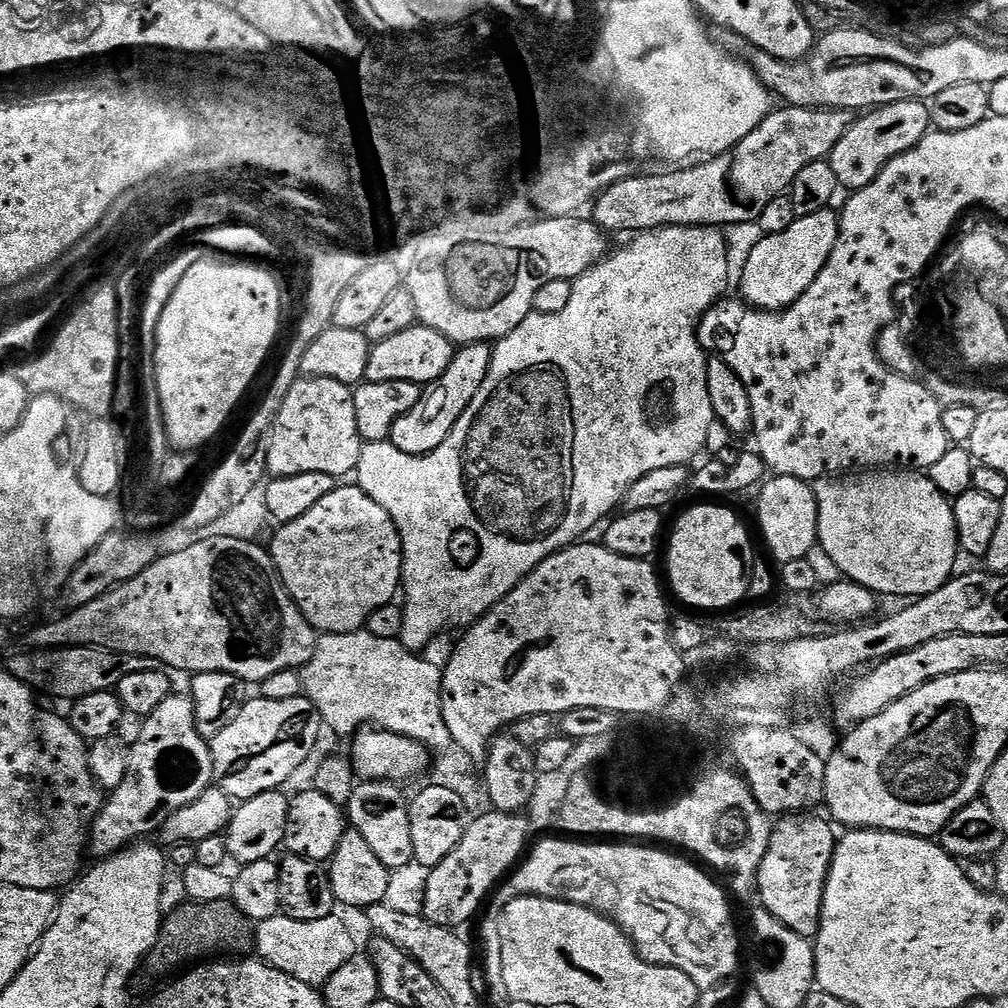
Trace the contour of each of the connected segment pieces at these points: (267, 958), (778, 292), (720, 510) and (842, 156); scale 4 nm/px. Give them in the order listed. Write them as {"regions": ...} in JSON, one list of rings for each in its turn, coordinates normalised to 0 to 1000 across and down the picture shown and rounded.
{"regions":[[[[279,907],[257,914],[254,917],[253,947],[269,960],[288,966],[288,970],[296,970],[296,974],[319,978],[355,944],[348,923],[335,909],[330,907],[312,915],[304,915]]],[[[820,205],[812,208],[812,212],[792,214],[787,222],[776,228],[776,232],[753,235],[754,239],[743,248],[738,267],[734,270],[733,293],[745,305],[773,310],[800,292],[804,280],[808,280],[815,264],[819,264],[833,235],[833,216],[825,209],[824,205]]],[[[698,498],[702,500],[694,500],[691,504],[687,504],[684,508],[679,508],[675,512],[675,517],[671,520],[671,525],[667,528],[667,533],[662,533],[661,544],[663,540],[663,575],[667,578],[667,583],[671,586],[671,591],[679,599],[684,599],[687,603],[722,603],[725,599],[736,596],[742,590],[742,568],[744,566],[744,549],[747,547],[746,536],[742,533],[742,524],[725,508],[722,504],[717,504],[714,498]]],[[[896,99],[867,107],[850,114],[845,124],[835,133],[831,145],[819,156],[822,165],[827,169],[834,188],[848,188],[863,185],[867,177],[883,160],[899,153],[925,127],[925,113],[922,104],[915,99]]]]}

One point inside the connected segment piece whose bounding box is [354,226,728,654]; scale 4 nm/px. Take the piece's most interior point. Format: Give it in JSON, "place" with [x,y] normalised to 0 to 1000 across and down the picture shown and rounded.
{"place":[571,403]}

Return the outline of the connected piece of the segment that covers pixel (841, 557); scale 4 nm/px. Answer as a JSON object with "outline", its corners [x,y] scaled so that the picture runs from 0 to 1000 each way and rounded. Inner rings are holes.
{"outline":[[[853,466],[848,470],[834,470],[828,474],[818,474],[809,477],[810,497],[812,498],[812,533],[813,543],[827,554],[827,558],[833,563],[834,568],[842,576],[854,579],[865,588],[877,591],[901,591],[897,593],[912,593],[931,585],[946,571],[944,563],[948,560],[948,548],[950,549],[950,537],[948,535],[948,519],[944,509],[945,497],[927,482],[927,478],[920,470],[914,470],[909,466]]]}

